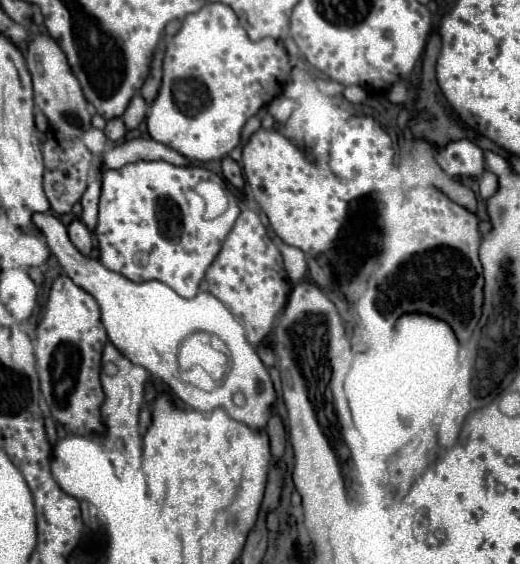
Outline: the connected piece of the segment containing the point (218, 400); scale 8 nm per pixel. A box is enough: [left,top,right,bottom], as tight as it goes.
[32,213,278,431]

